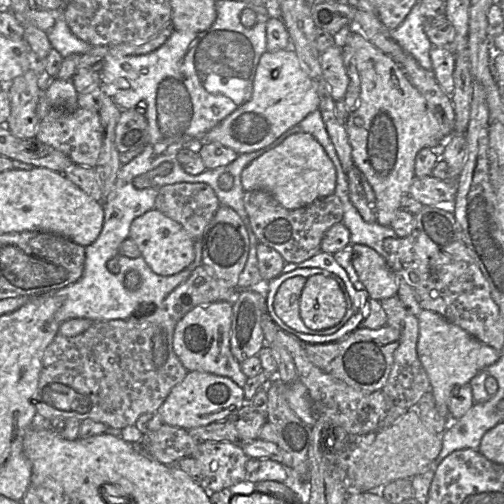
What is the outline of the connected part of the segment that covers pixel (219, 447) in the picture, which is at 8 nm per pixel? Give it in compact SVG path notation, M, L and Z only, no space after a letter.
M199 442L191 456L200 464L203 474L201 486L208 492L218 492L248 478L245 464L249 457L242 450L240 443Z

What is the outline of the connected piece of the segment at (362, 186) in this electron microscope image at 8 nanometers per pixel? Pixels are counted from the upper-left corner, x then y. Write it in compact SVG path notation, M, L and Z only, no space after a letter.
M355 165L346 173L349 187L349 198L369 223L377 221L377 202L374 190L365 175Z

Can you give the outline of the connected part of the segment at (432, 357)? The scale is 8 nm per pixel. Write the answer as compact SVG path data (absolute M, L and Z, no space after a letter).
M422 309L417 318L419 323L417 355L427 373L436 409L446 419L448 426L453 420L448 409L448 401L453 389L470 383L478 372L495 363L501 352L480 342L464 329L432 310Z

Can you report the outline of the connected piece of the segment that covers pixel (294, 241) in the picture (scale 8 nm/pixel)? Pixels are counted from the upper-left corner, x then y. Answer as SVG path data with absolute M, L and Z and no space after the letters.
M265 190L245 191L244 206L259 243L279 252L286 263L301 263L321 251L325 232L342 222L344 215L343 204L335 193L301 208L286 209Z

